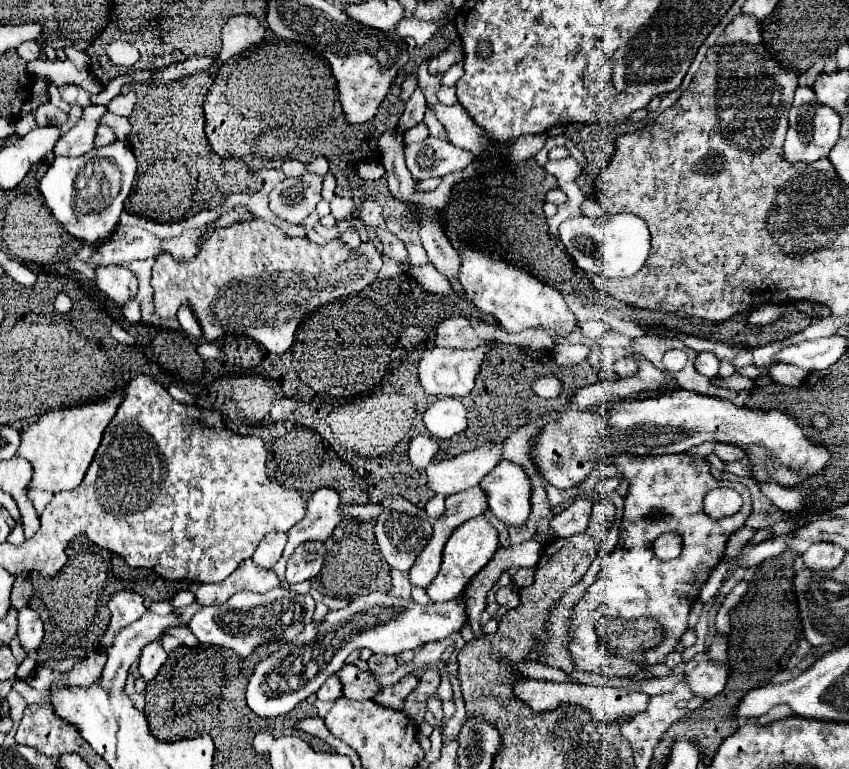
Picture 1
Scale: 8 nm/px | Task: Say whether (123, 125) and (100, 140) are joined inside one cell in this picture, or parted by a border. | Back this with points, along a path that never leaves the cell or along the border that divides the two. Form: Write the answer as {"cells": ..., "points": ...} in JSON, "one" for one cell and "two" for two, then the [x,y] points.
{"cells":"two","points":[[100,125],[107,125],[109,126],[109,128],[112,128],[113,132],[115,132],[117,140]]}

